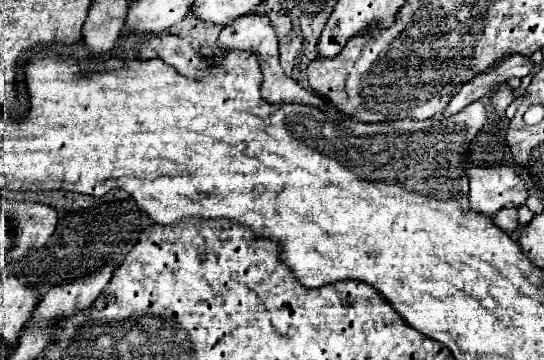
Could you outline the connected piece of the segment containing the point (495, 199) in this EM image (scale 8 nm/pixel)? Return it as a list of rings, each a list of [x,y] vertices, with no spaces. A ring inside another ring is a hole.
[[[471,167],[467,177],[471,185],[469,203],[477,213],[491,217],[503,207],[519,207],[527,199],[527,183],[513,171],[515,167]]]

